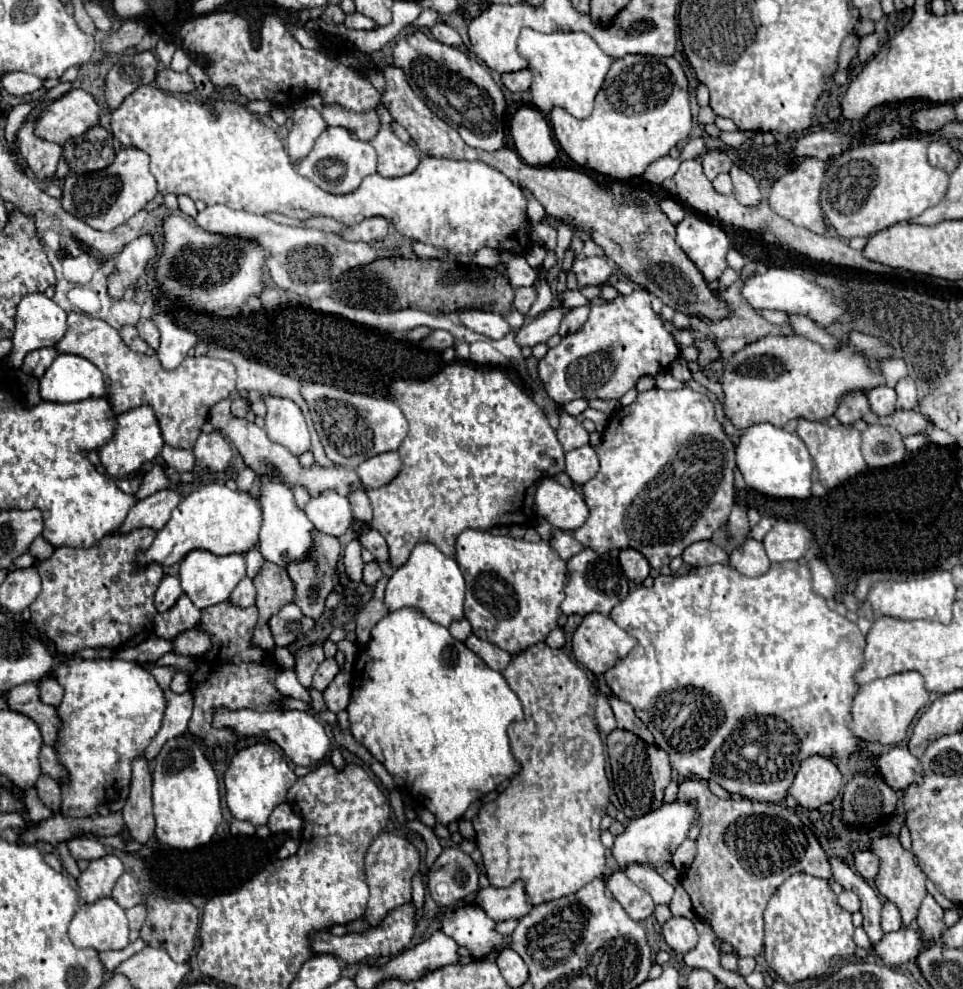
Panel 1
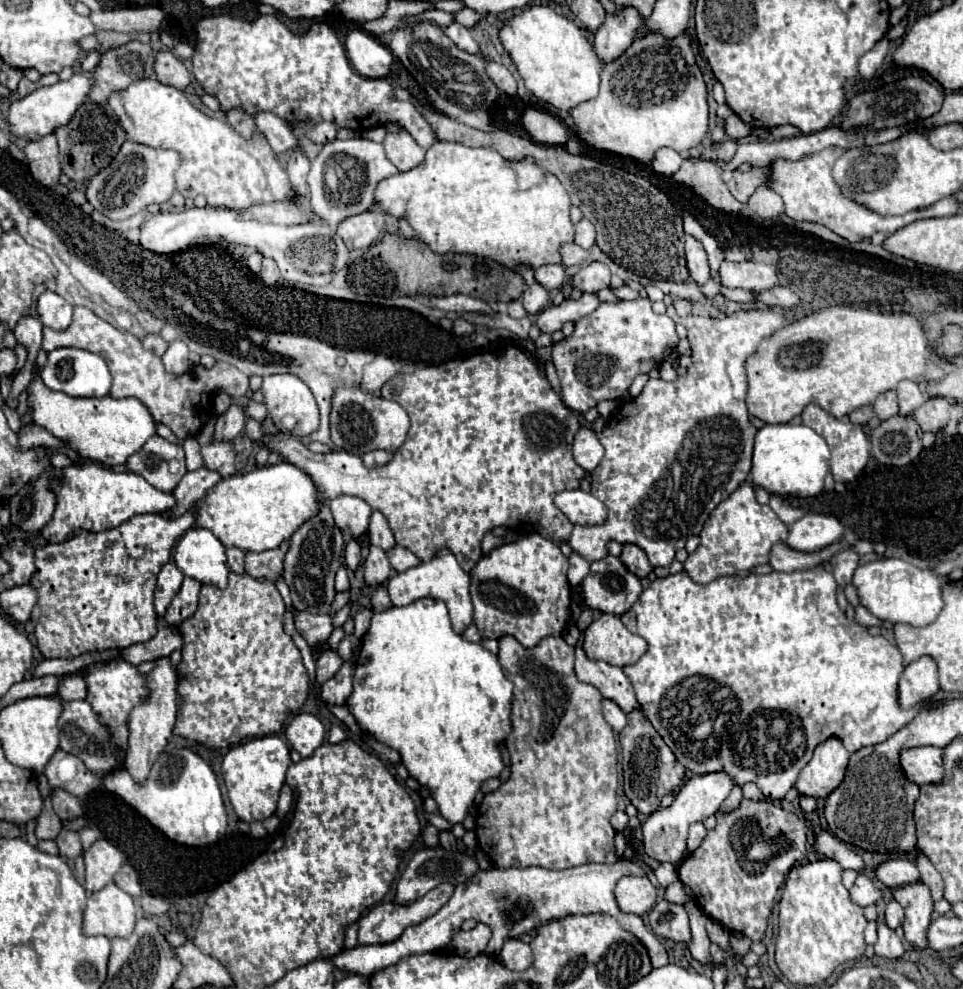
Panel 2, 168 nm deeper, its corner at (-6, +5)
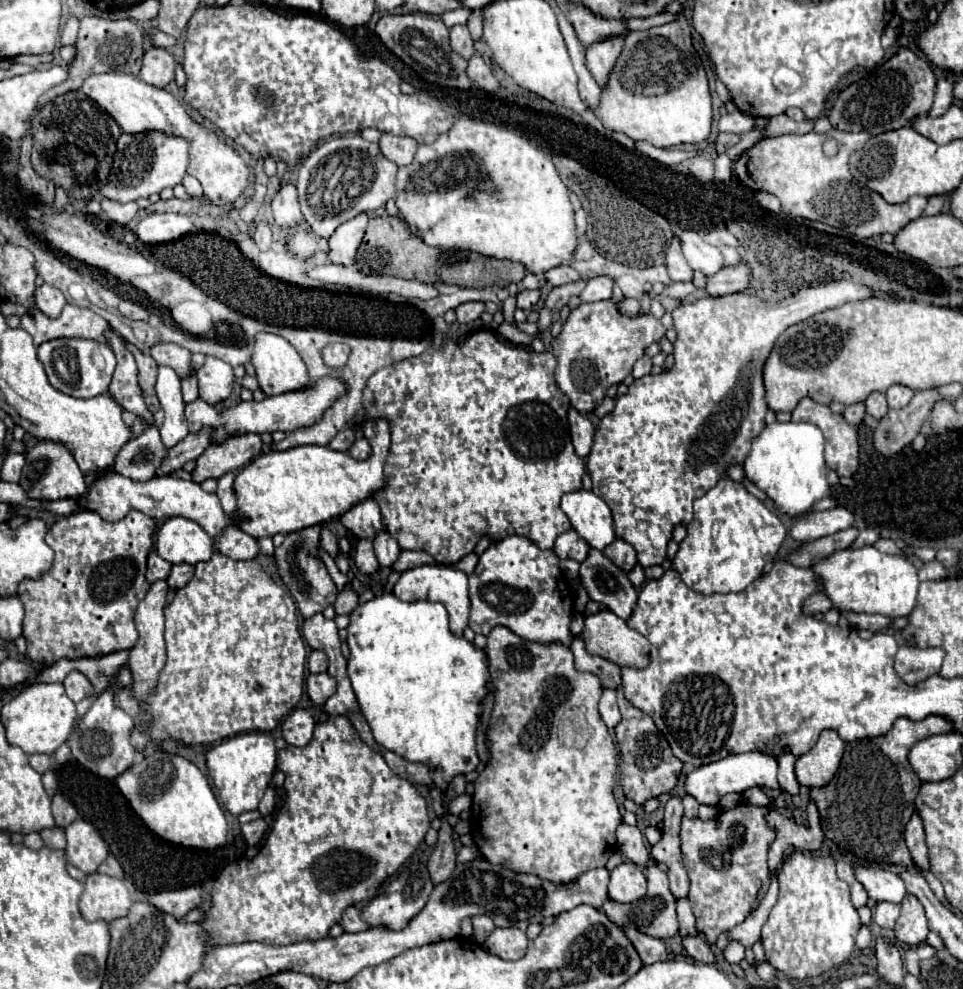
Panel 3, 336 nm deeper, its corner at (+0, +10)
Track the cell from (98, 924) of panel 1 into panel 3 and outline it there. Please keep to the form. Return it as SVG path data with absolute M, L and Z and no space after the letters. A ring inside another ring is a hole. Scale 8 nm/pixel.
M100 873L88 875L80 897L80 913L86 921L112 921L124 917L130 905L130 893L120 879Z

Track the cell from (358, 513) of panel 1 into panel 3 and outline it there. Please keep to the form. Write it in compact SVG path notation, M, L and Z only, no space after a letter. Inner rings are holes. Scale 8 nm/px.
M386 531L378 533L374 539L374 551L376 551L376 559L382 567L392 567L392 563L398 559L400 555L400 547L396 543L396 539L392 539Z

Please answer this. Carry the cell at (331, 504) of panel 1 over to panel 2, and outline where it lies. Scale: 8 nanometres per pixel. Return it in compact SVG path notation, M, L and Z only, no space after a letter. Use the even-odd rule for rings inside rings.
M348 494L336 496L334 500L330 500L330 510L336 520L336 526L342 532L350 532L354 538L366 532L372 508L362 498Z

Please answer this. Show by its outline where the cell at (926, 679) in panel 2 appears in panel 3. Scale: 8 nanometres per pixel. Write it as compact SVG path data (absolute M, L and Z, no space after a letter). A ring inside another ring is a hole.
M904 645L896 653L894 667L902 681L906 681L908 685L914 685L918 681L924 681L936 675L942 667L942 659L944 659L944 649L940 647L918 649L918 647Z

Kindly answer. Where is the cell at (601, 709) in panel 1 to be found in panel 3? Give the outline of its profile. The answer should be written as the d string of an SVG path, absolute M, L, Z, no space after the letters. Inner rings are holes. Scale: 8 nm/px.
M604 689L602 699L600 699L600 715L608 729L614 729L616 723L620 721L620 711L616 705L616 691L614 689Z

